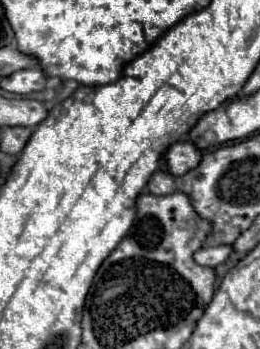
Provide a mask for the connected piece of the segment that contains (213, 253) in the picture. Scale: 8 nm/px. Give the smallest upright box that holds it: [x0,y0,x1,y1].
[194,246,230,266]

